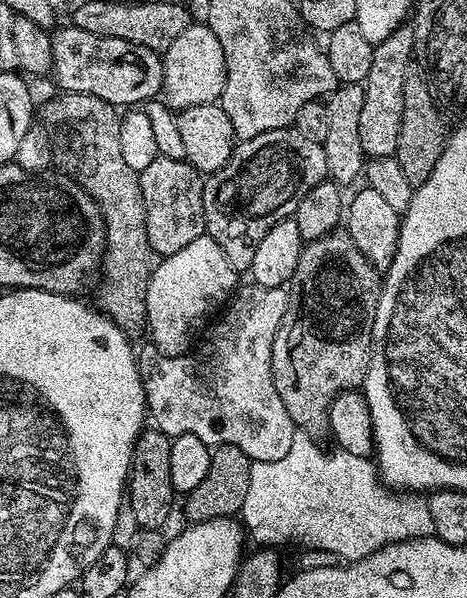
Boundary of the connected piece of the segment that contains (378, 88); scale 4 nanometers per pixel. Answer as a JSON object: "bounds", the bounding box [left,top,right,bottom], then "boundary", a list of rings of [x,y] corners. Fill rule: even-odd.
{"bounds":[360,26,416,157],"boundary":[[[410,26],[398,28],[384,42],[374,46],[372,66],[368,70],[368,78],[364,81],[364,107],[360,110],[360,146],[367,157],[394,156],[400,142],[400,122],[404,118],[404,82],[412,71],[410,59],[416,56],[414,46],[414,29]]]}

